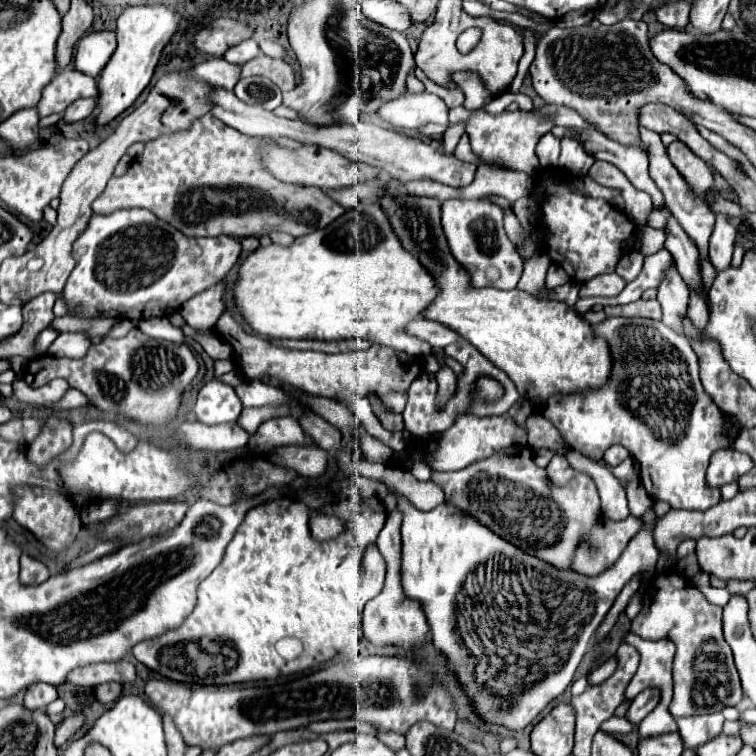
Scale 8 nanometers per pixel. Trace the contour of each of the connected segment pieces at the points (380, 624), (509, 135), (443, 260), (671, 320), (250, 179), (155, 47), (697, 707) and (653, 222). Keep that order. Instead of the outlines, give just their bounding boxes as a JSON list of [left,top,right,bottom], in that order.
[[363,510,427,652],[449,104,595,176],[377,180,611,400],[657,266,689,334],[93,114,345,238],[95,6,181,126],[631,572,743,718],[647,210,667,228]]

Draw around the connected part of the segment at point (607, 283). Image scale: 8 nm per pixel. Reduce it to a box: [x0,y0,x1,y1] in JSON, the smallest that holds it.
[579,274,625,296]

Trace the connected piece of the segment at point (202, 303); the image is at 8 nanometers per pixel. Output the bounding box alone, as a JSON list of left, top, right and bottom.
[179,282,223,328]

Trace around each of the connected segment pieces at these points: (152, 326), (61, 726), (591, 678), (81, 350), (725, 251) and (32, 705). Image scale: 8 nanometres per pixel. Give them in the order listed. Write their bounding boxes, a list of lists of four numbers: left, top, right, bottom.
[[137,318,183,342],[55,714,85,748],[587,658,617,686],[49,332,89,358],[709,214,737,270],[23,682,57,710]]

